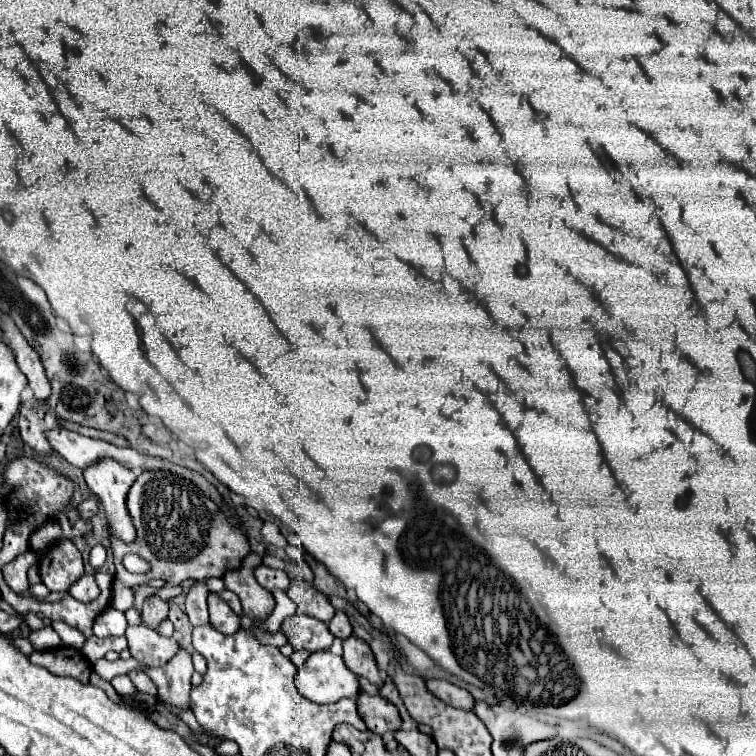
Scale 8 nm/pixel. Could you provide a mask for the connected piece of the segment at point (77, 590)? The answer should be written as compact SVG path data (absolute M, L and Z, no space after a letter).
M84 574L69 588L69 594L81 602L92 602L98 598L100 590L94 574Z

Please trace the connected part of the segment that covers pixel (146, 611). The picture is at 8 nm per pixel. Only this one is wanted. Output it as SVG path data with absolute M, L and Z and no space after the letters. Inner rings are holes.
M150 596L144 600L142 608L142 622L150 628L156 628L168 616L168 602L160 596Z

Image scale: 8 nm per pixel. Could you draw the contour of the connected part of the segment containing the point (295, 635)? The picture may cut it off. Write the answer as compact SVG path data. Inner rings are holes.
M294 614L288 620L284 620L282 634L288 638L294 650L308 650L308 652L330 650L334 642L328 624L306 614Z

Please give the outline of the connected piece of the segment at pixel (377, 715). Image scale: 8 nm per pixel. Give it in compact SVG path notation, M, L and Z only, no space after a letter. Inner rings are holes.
M360 692L358 696L358 712L364 718L368 730L376 734L386 734L386 732L396 732L402 726L400 714L394 704L384 700L382 696L368 696L366 692Z

